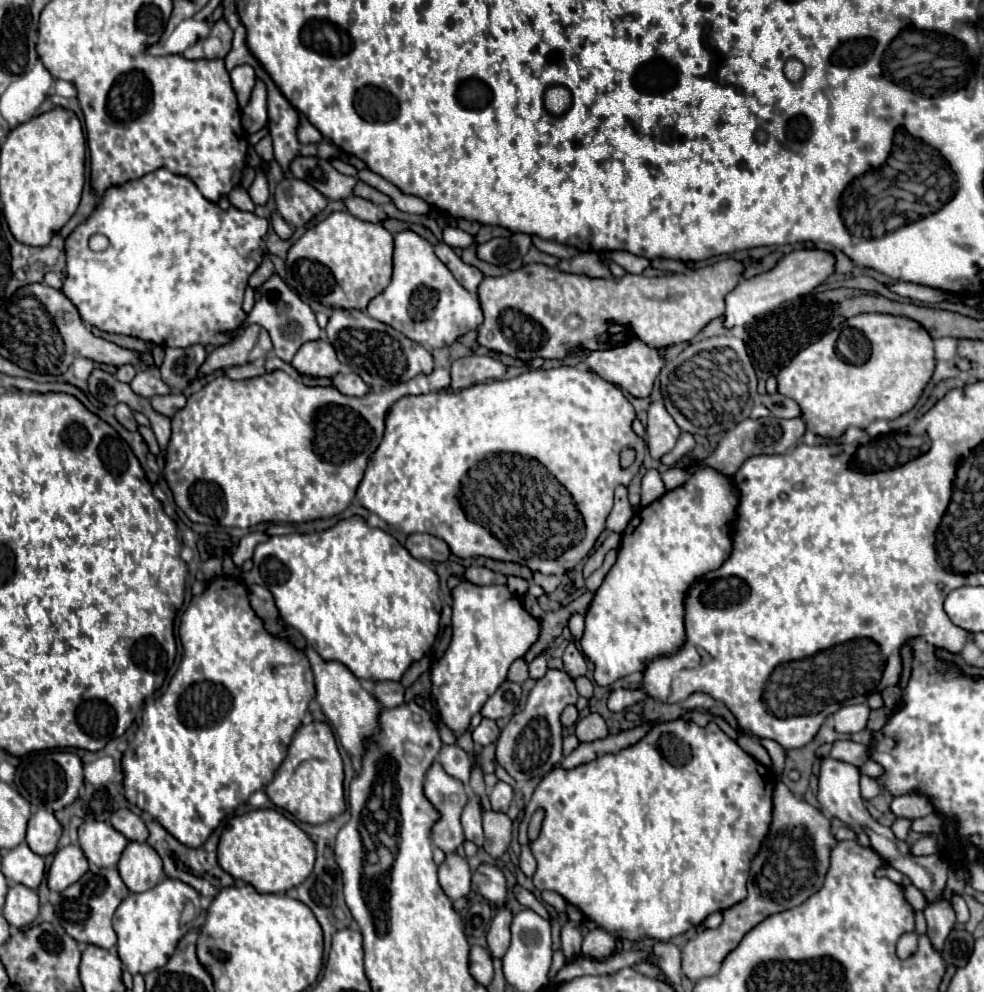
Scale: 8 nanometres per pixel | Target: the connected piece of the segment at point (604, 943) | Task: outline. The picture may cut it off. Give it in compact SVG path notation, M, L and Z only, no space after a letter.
M591 929L583 939L583 955L593 959L611 955L611 935L603 929Z

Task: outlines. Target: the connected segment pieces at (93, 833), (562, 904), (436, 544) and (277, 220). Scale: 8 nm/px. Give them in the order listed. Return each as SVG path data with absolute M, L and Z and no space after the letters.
M85 821L79 827L79 845L89 863L95 863L97 867L113 867L117 865L127 839L107 823Z
M543 891L541 899L545 903L549 903L549 905L553 905L557 911L565 911L565 907L567 907L567 901L559 893L555 893L555 891Z
M413 533L407 535L407 541L403 545L415 559L425 559L425 561L447 561L451 555L447 543L441 539L429 535L429 533Z
M273 213L273 229L281 239L289 239L293 235L293 229L283 221L283 217L279 213Z

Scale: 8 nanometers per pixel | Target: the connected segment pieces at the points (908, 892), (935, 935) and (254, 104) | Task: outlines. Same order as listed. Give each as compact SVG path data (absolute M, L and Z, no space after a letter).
M915 885L905 887L905 897L907 897L907 901L913 905L915 911L923 911L923 909L929 905L929 903L927 903L927 897L923 895L923 891L919 891Z
M947 901L931 903L925 909L927 919L927 937L931 939L931 945L935 951L943 949L943 943L949 935L949 931L955 927L955 913L953 907Z
M257 79L251 101L243 109L243 127L247 129L247 133L255 133L265 127L267 122L267 89L265 83L261 79Z

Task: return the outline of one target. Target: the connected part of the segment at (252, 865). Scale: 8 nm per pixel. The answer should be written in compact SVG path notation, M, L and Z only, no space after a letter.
M273 809L247 811L233 817L219 837L217 861L233 879L251 883L259 893L285 893L307 879L315 863L313 841L285 815Z

